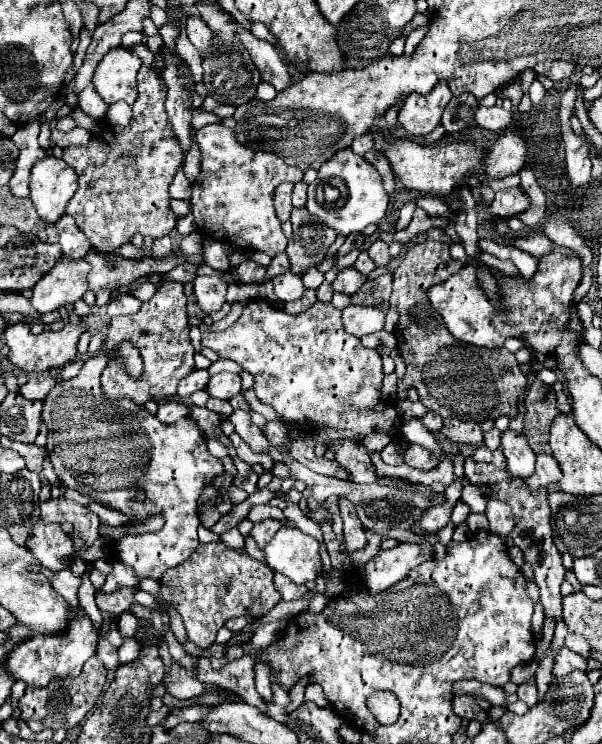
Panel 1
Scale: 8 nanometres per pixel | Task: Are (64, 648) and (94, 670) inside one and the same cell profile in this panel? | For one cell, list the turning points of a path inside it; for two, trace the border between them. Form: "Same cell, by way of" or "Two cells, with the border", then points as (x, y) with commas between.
Two cells, with the border (27, 686), (48, 685), (53, 679), (66, 679), (69, 677), (77, 678), (82, 673), (85, 663), (89, 659), (91, 659), (92, 656), (96, 655)

